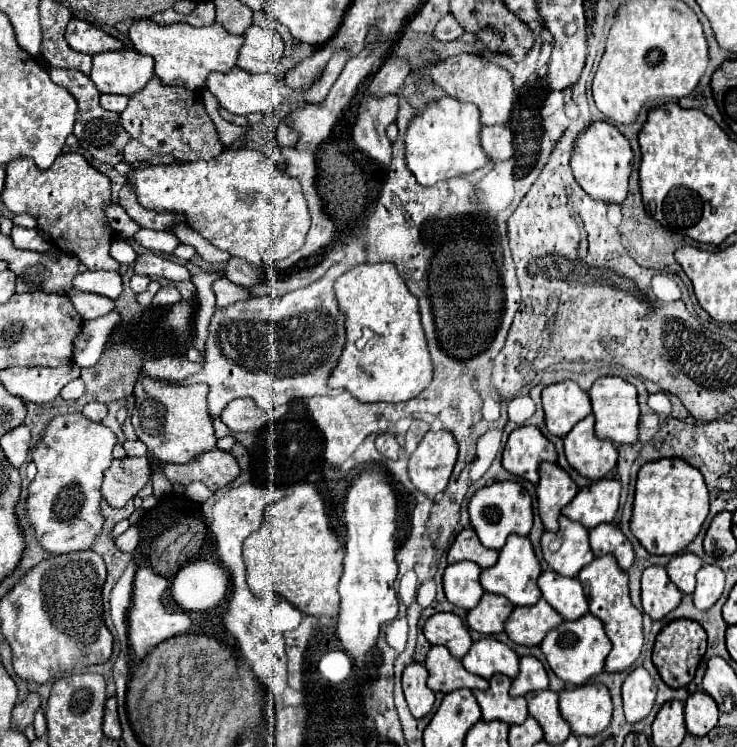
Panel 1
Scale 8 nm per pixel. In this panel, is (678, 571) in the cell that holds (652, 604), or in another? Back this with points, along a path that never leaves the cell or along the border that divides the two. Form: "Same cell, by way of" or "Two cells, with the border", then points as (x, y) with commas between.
Two cells, with the border (666, 567), (667, 573), (669, 574), (671, 581), (673, 581), (673, 583), (675, 583), (675, 585), (684, 594)

